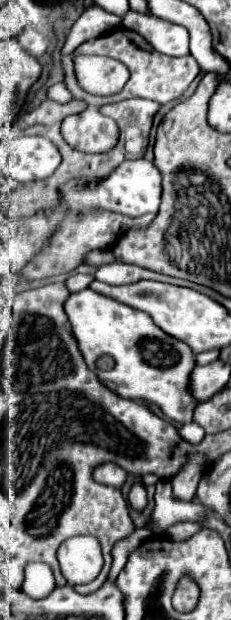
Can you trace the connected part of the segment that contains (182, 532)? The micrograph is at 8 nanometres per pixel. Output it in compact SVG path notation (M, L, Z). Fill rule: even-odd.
M177 523L177 525L169 527L165 533L167 533L167 537L173 537L173 541L185 541L191 535L195 535L199 529L201 529L201 525L197 525L197 523Z

